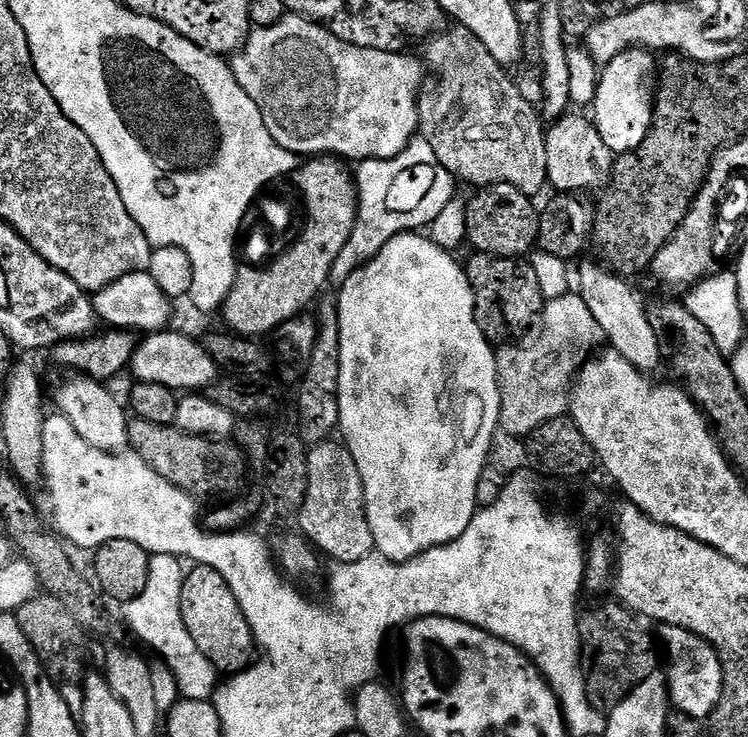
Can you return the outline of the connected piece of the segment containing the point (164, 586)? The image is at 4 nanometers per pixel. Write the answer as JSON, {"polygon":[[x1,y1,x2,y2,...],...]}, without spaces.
{"polygon":[[152,556,150,582,146,582,146,590,138,598,123,605,123,619,131,631,133,628,154,651,164,655,165,662,169,664,165,665,174,673,180,691,187,699,207,700,218,687,218,672,201,655,184,625,180,609,180,591,185,575,185,565,177,557]]}

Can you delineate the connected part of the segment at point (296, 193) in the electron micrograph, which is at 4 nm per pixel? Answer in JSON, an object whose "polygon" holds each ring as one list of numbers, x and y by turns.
{"polygon":[[296,171,273,183,270,192,276,195,276,200,261,199,240,229,238,267,244,272,272,272,288,252,300,248,300,240,308,236,308,224,312,224,312,208,308,208,308,196,304,196,304,188,300,188,300,176]]}

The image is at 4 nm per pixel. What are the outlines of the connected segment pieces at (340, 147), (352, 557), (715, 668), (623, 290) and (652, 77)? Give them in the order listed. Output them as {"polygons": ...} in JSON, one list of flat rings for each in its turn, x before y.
{"polygons":[[[285,15,283,20,279,20,274,26,265,28,253,28,248,34,247,40,244,41,243,48,231,57,230,63,234,78,238,78,238,86,254,98,258,110,262,110,262,122,266,122,266,130,288,152,295,152,301,158,311,158,321,154,327,154,337,158,343,158,348,162,359,162,361,160,389,160,402,150,417,135,420,127,420,93,426,84,426,68,419,59,416,60,412,54,404,52,383,52,382,50,370,50,369,48,359,48,350,42,342,42,330,30,326,30,323,24,315,24,313,20,307,20,305,16]],[[329,438,323,444,314,444,308,450,308,489,306,490,306,498,298,513,298,521,300,520,299,531,325,557,329,556,329,561,338,564,349,564,350,562,358,562,362,558,373,555,376,543,374,542,374,534,370,530,370,522,366,518,366,510,364,509,364,487,362,486,362,478,358,466,354,462,354,458,350,454,350,450,345,448,343,443,337,442,335,439]],[[665,627,664,644,668,647,668,672,666,683,671,703,677,709,697,718,711,717,722,694,722,666,716,651,702,638,681,628]],[[596,264,581,266,579,296,586,306,590,306,590,314,594,314,598,326,602,326,611,351,622,354,622,358,626,358,626,362,630,362,630,366,639,372,652,374,656,367,661,367,662,357,658,334,654,334,654,326,650,326,649,309,646,304,644,308,639,294,628,285,631,283,625,277]],[[632,48,618,54,614,62,603,65,596,91,594,123,602,142,613,154,634,150,646,138,652,125,652,110,658,83,658,60,651,51]]]}

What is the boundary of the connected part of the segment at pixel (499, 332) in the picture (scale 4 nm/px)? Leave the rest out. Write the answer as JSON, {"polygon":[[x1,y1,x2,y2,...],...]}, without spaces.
{"polygon":[[472,254,468,264,466,260,466,271,472,291,476,294,476,320,484,332,484,337,493,345,504,346,509,342,519,341,521,339,519,336,535,320,537,323,541,319,546,301,542,294,542,286,538,286,538,274,534,274,532,265,527,259,503,260,497,256]]}

